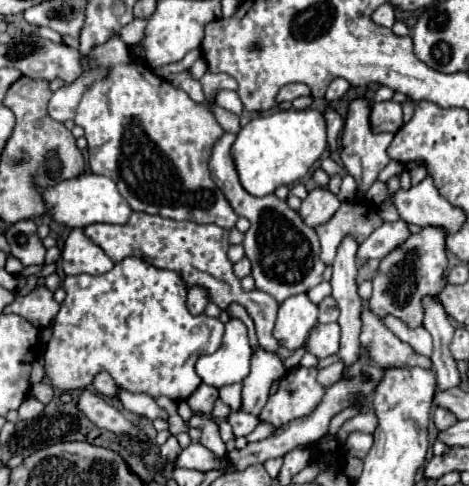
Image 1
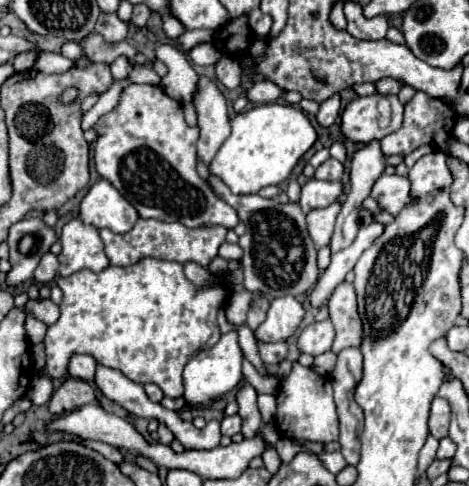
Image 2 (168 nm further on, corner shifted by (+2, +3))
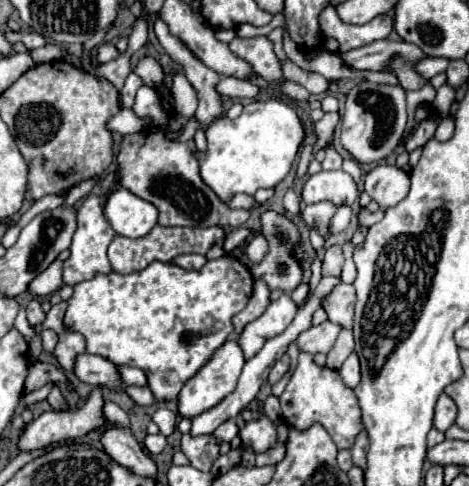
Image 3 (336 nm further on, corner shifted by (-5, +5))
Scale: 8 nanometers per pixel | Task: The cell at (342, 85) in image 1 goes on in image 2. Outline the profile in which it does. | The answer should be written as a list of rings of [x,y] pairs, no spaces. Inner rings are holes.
[[[334,94],[330,100],[326,100],[326,102],[322,102],[322,104],[320,104],[320,110],[318,110],[318,114],[316,114],[318,124],[320,124],[322,128],[332,126],[332,124],[336,122],[338,110],[340,110],[340,96],[338,96],[338,94]]]

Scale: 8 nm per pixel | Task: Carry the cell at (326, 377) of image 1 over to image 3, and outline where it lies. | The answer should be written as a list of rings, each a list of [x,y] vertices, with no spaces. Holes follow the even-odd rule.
[[[341,330],[335,346],[331,348],[331,352],[327,354],[327,366],[331,370],[339,370],[341,364],[345,362],[345,358],[353,352],[353,332],[351,330]]]

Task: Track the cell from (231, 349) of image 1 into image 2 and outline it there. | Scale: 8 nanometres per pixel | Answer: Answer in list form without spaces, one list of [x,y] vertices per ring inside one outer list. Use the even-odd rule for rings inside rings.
[[[236,332],[222,334],[218,344],[214,344],[210,350],[202,350],[196,354],[184,368],[184,400],[190,406],[210,406],[216,398],[228,394],[234,390],[242,380],[242,350],[238,346]]]

